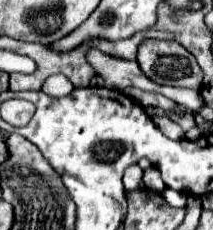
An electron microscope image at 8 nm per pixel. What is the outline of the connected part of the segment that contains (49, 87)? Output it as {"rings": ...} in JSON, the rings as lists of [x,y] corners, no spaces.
{"rings":[[[53,75],[43,83],[41,91],[49,97],[65,97],[67,93],[73,91],[73,85],[65,75]]]}

